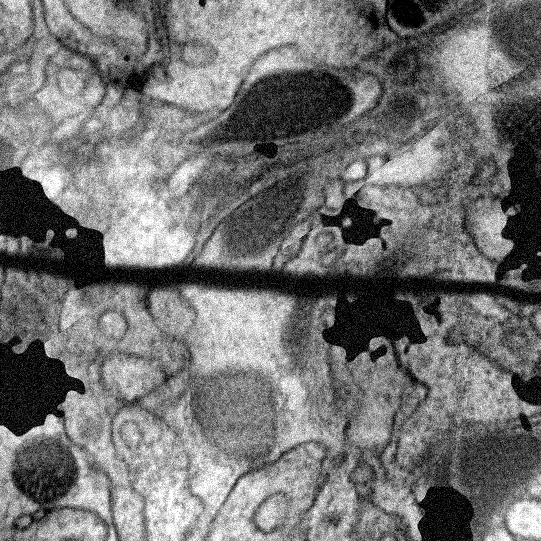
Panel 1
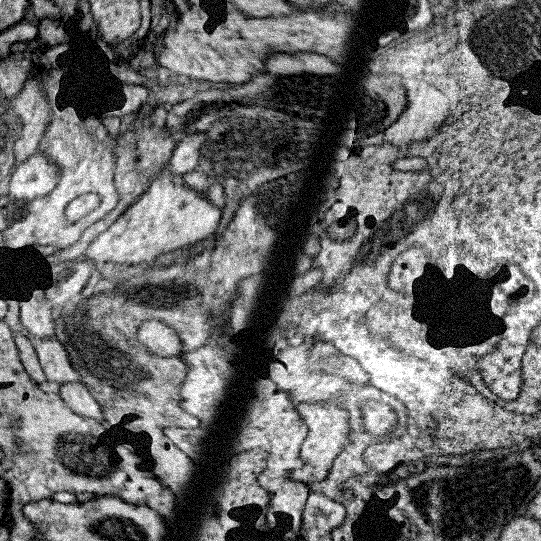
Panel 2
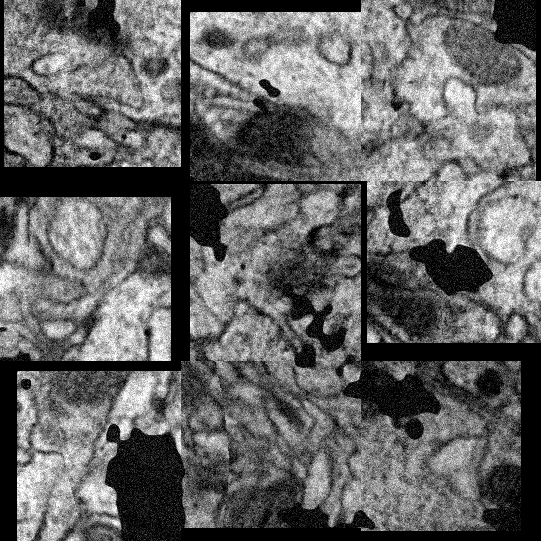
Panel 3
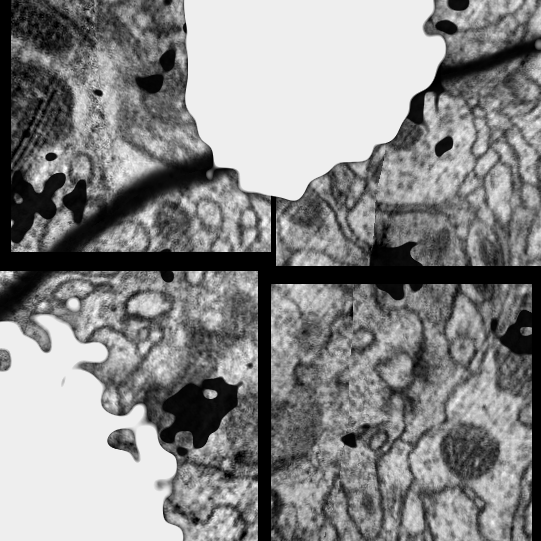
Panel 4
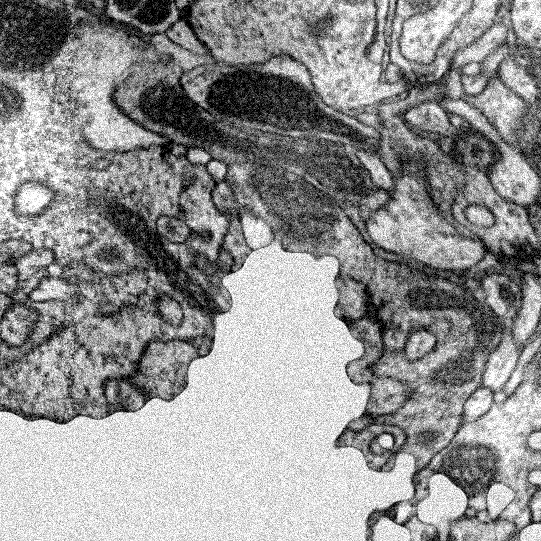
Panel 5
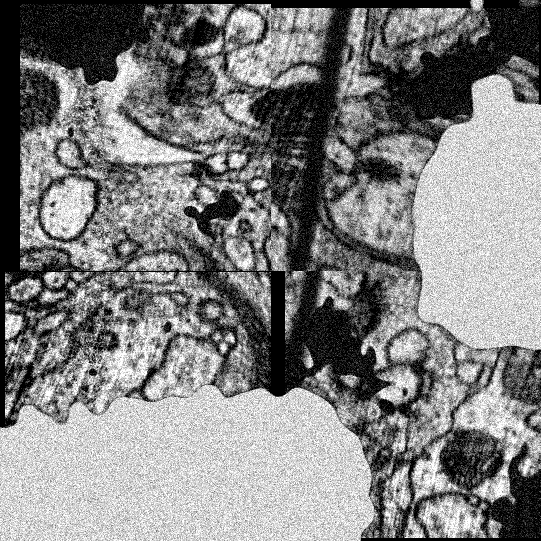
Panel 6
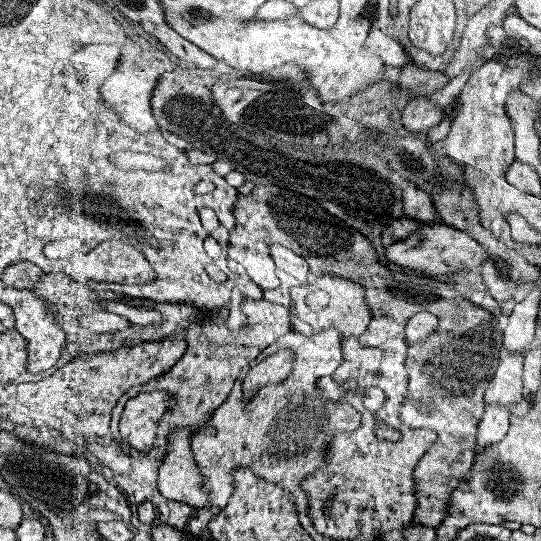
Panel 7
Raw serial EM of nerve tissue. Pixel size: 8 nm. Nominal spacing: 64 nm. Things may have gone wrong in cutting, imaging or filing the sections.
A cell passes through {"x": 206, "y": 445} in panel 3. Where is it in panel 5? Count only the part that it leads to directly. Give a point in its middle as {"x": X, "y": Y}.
{"x": 414, "y": 228}

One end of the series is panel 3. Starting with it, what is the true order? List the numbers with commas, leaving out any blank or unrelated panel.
3, 7, 2, 5, 1, 6, 4

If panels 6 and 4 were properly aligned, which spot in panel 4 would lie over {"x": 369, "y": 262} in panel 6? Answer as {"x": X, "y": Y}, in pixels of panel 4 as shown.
{"x": 390, "y": 219}

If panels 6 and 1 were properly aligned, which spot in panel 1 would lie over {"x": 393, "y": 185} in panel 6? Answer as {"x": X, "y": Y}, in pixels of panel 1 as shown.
{"x": 145, "y": 199}

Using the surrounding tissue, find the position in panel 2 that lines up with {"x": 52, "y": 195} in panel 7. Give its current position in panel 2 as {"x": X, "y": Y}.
{"x": 469, "y": 192}

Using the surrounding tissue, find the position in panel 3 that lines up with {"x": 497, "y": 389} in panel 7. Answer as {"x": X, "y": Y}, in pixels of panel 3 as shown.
{"x": 125, "y": 395}

